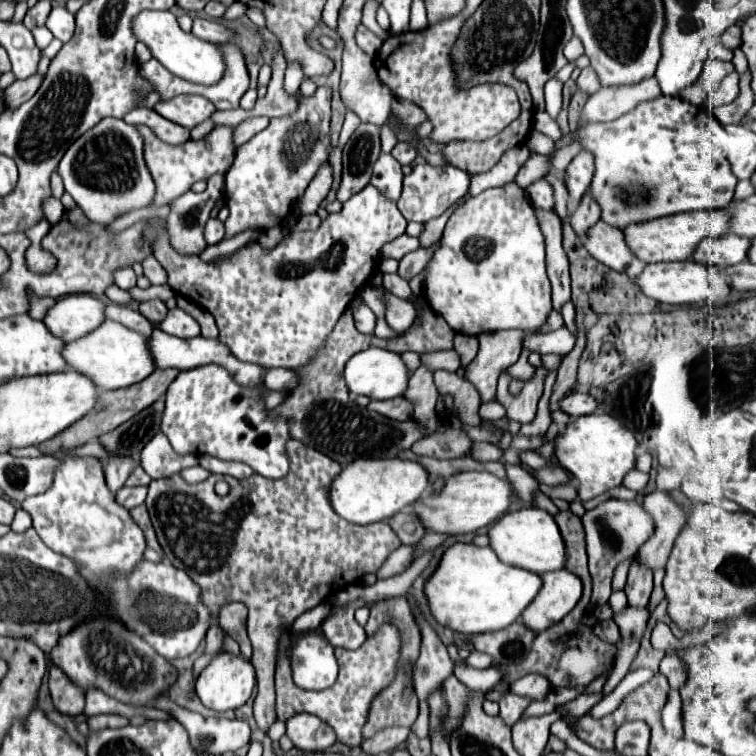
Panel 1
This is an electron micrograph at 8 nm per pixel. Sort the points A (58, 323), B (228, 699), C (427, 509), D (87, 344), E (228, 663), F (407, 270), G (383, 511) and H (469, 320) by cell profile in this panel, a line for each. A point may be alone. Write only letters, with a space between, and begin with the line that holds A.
A
B E
C
D
F
G
H

